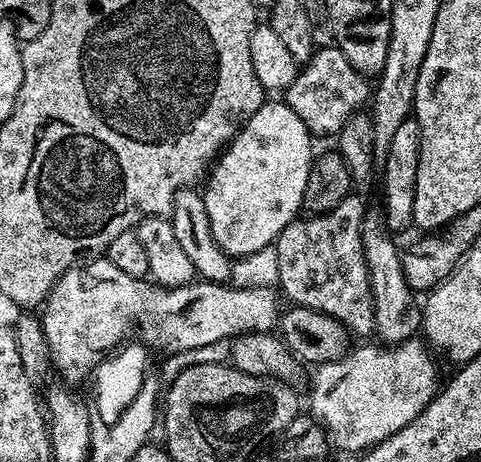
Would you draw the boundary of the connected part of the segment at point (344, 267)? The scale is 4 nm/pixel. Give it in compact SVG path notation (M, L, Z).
M359 194L347 195L322 215L297 217L282 229L274 244L278 253L278 287L298 307L309 307L334 317L349 333L371 336L376 330L374 301L362 249L366 206Z

